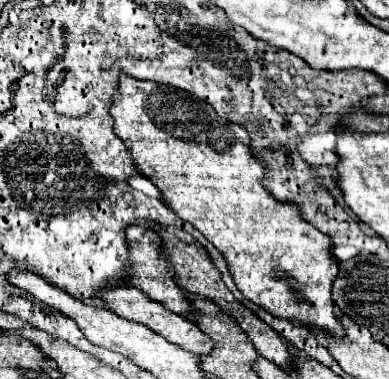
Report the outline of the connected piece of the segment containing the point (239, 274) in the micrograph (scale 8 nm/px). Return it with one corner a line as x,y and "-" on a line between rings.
121,72
117,88
121,98
109,110
115,120
115,134
125,142
137,170
159,188
163,202
181,220
193,224
225,256
239,292
273,316
291,318
295,324
315,326
341,336
343,330
331,300
331,284
337,276
337,260
329,252
331,238
301,220
297,206
281,204
265,192
259,180
267,166
259,158
253,158
247,130
219,118
213,106
173,86
137,80

